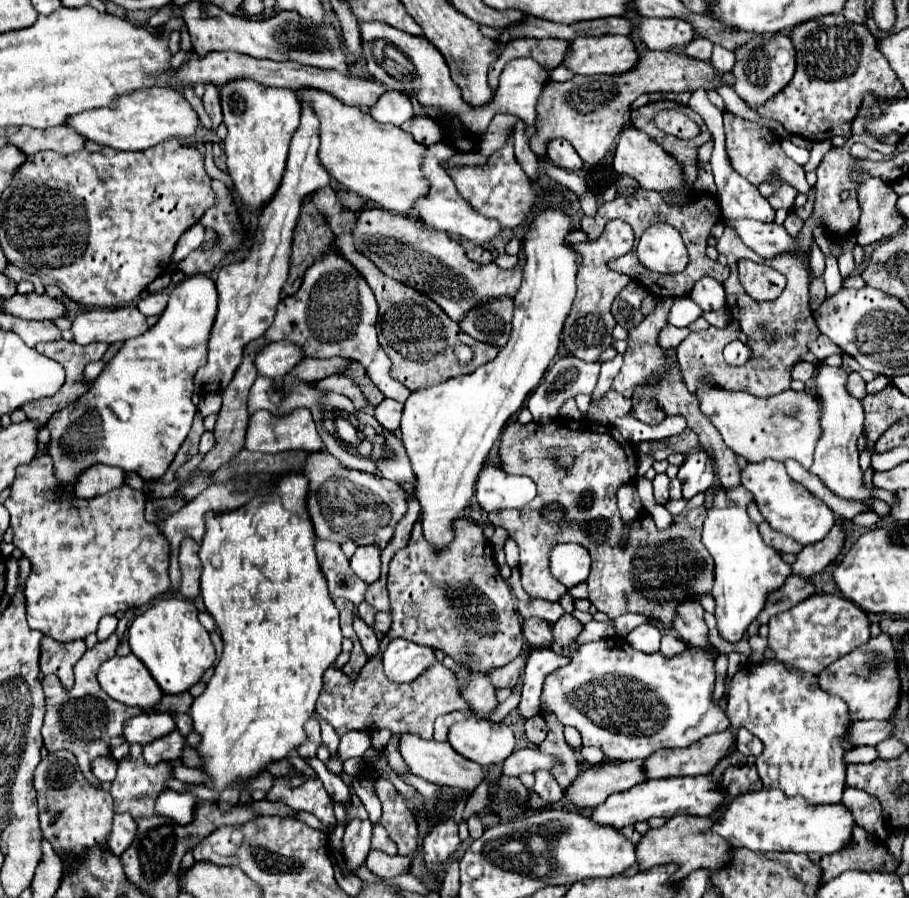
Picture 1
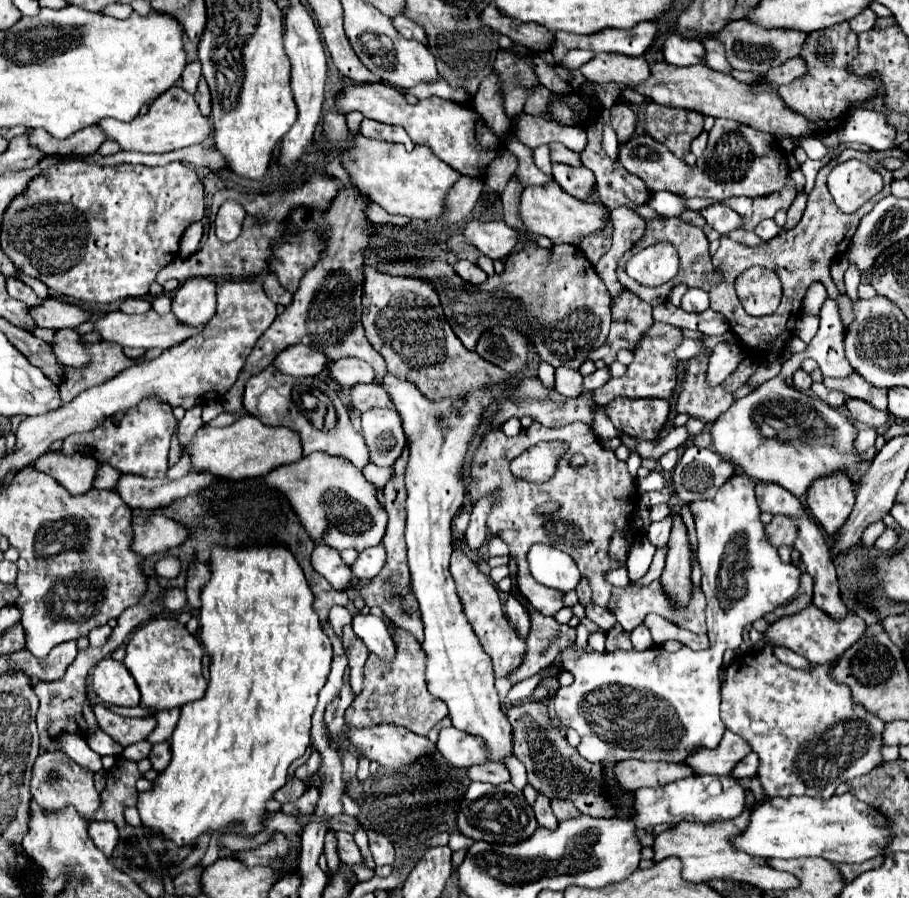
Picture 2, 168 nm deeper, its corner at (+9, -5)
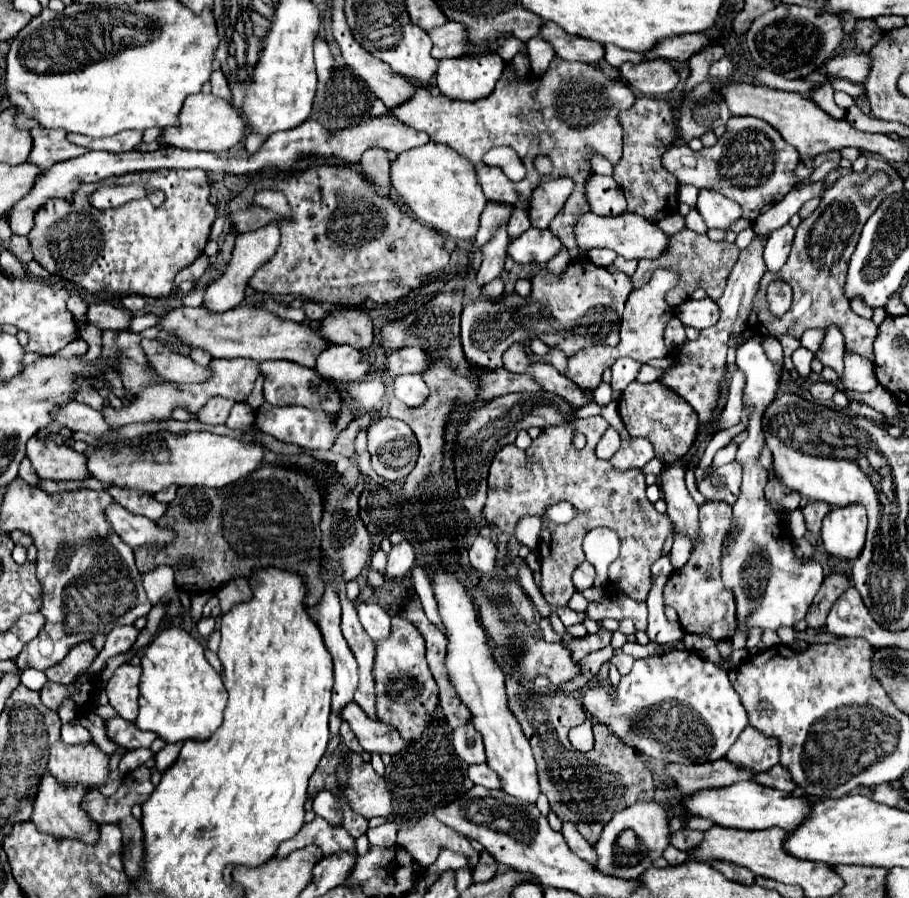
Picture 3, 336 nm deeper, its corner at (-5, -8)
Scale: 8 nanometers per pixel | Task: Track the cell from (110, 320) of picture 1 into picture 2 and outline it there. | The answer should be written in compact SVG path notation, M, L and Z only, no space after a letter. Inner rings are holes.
M114 310L114 312L108 312L104 314L102 318L98 318L94 322L94 334L100 336L100 340L104 342L114 342L114 344L120 344L120 346L140 346L140 348L160 348L160 350L166 350L194 334L198 334L202 330L200 328L190 328L190 326L182 326L178 322L174 322L174 316L168 314L168 316L158 316L154 310L146 312L146 314L126 314L122 310Z

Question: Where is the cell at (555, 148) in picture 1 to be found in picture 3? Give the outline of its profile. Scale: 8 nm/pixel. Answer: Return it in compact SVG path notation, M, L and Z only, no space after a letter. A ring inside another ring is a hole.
M594 175L586 185L586 197L596 215L616 217L620 213L626 213L624 191L612 177Z

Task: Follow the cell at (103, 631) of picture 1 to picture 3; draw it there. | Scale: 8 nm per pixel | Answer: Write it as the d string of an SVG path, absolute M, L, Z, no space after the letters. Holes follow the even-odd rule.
M122 625L122 627L116 627L112 629L108 635L106 635L106 645L104 649L98 653L96 661L92 663L92 677L100 675L106 661L112 657L112 655L118 655L118 653L126 653L132 649L132 645L136 643L140 635L140 629L136 629L136 625Z

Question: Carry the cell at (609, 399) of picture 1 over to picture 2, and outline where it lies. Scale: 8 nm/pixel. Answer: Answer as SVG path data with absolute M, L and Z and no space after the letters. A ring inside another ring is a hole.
M520 378L520 380L516 380L516 384L508 390L508 396L504 398L500 412L498 412L498 414L494 416L494 420L492 420L492 426L494 426L494 428L500 428L500 426L502 426L508 418L512 418L512 416L516 416L516 418L530 416L530 418L536 418L536 422L540 422L540 424L544 424L544 426L550 426L550 428L566 426L566 424L572 424L572 422L592 424L594 412L596 412L598 408L600 408L600 406L594 402L594 396L592 396L590 390L586 390L586 392L580 394L578 398L564 398L564 396L560 396L558 392L550 392L548 388L544 388L538 378Z

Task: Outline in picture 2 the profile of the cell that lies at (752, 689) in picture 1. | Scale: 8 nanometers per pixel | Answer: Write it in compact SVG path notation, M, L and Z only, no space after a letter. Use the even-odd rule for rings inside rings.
M762 648L762 650L756 650L756 652L750 652L750 654L742 654L742 656L736 656L732 660L732 664L728 666L726 674L724 674L724 682L722 682L722 706L720 706L720 716L722 716L722 722L726 724L726 728L738 736L742 736L750 748L758 754L760 758L760 766L758 766L758 774L756 778L760 780L762 784L762 790L766 792L766 796L780 796L780 798L790 798L790 796L812 796L812 798L822 798L822 800L828 800L834 796L834 790L838 788L838 784L846 782L848 778L856 778L856 776L862 776L862 774L868 774L874 766L878 766L878 762L882 762L882 756L880 756L880 746L882 746L882 726L884 722L880 718L874 718L874 714L862 710L862 706L854 706L852 704L852 698L850 698L850 688L844 686L844 684L836 684L830 676L828 676L828 668L830 664L826 666L812 666L810 672L804 672L804 670L796 670L796 668L790 668L786 664L782 664L780 660L776 660L776 656L772 654L770 648Z

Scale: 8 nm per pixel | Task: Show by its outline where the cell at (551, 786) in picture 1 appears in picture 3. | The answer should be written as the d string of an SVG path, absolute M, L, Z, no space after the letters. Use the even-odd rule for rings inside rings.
M564 825L564 827L562 827L562 835L564 835L568 847L570 847L578 857L582 857L584 861L596 865L596 861L598 861L596 851L594 851L592 845L590 845L590 843L588 843L580 833L578 833L576 825Z

